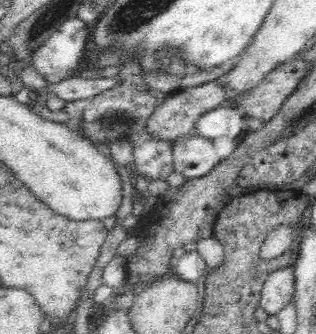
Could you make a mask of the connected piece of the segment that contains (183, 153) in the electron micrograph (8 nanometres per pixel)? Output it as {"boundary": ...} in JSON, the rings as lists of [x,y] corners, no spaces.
{"boundary":[[[199,135],[190,138],[179,137],[173,146],[174,170],[188,179],[209,174],[221,161],[212,141]]]}

